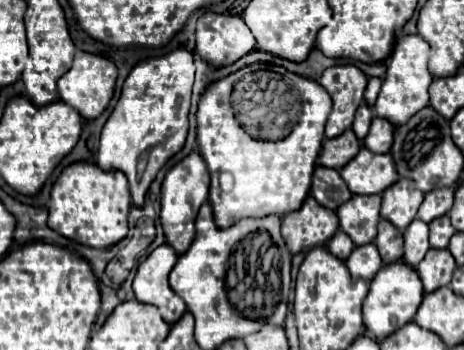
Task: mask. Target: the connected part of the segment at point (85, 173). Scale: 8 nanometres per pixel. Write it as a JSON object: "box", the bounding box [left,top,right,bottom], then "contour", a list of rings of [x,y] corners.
{"box":[48,161,130,247],"contour":[[[84,161],[68,165],[56,179],[48,201],[48,227],[60,235],[88,247],[112,247],[128,233],[130,191],[122,173],[102,171],[98,165]]]}

